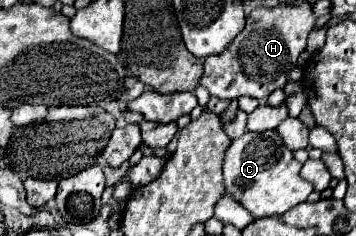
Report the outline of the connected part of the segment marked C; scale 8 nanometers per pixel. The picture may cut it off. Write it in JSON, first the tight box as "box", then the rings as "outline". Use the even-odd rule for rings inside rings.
{"box":[223,131,313,219],"outline":[[[247,131],[239,139],[231,141],[229,149],[225,151],[223,161],[223,183],[225,191],[241,203],[255,219],[283,215],[291,211],[295,205],[307,201],[313,185],[299,177],[301,163],[293,157],[293,153],[285,147],[281,135],[273,131],[253,133]]]}

